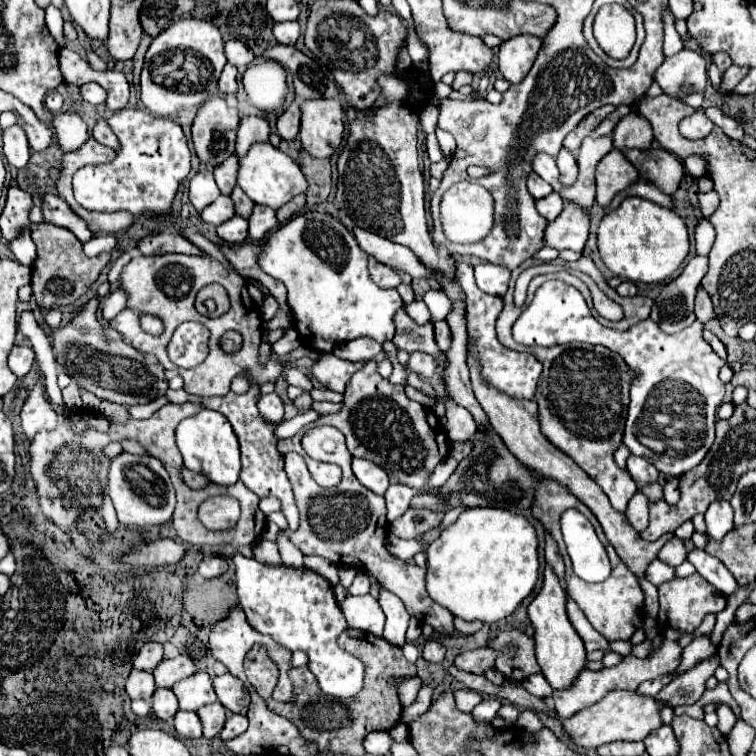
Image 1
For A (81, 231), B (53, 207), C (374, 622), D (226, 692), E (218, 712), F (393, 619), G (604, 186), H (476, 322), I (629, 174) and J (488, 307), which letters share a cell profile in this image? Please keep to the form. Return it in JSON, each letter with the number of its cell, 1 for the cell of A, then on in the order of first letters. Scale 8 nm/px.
{"A":1,"B":1,"C":2,"D":3,"E":4,"F":5,"G":6,"H":7,"I":6,"J":7}

